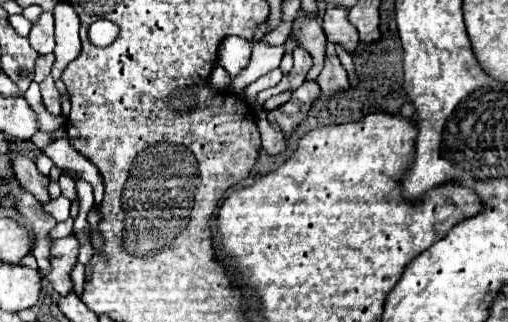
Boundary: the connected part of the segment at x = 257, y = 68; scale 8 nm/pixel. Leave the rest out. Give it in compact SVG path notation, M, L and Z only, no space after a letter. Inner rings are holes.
M255 42L249 64L231 80L231 88L247 88L263 74L279 68L283 54L285 54L283 46L269 46L265 42Z

